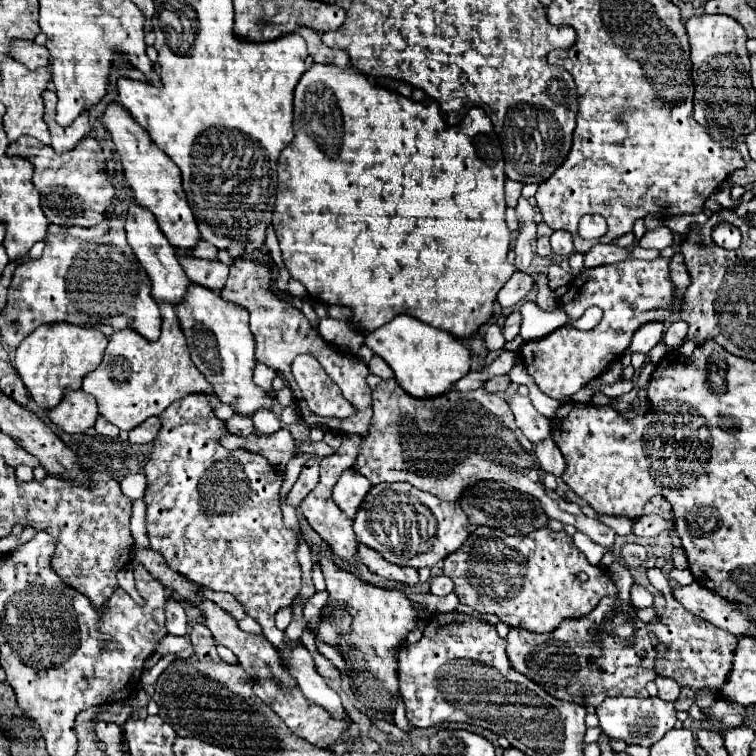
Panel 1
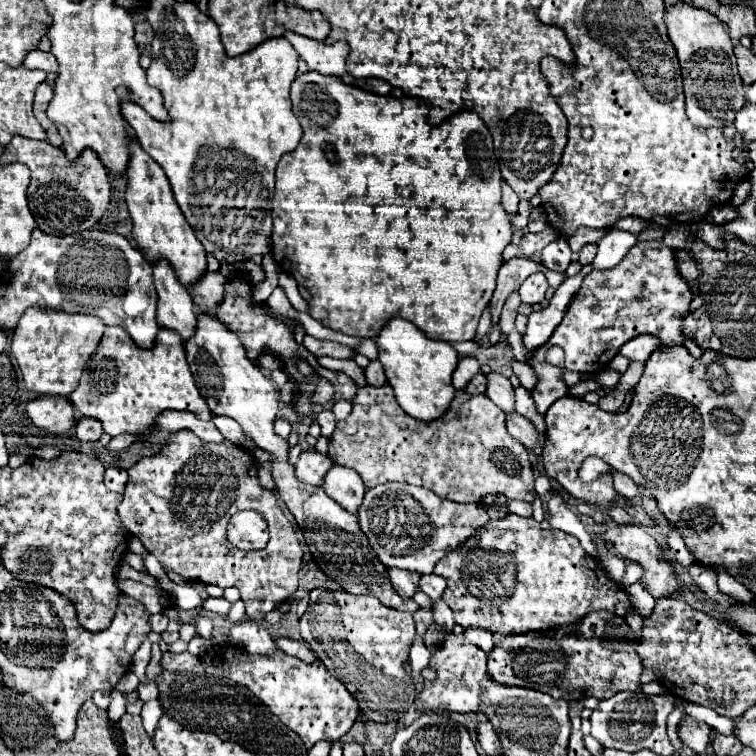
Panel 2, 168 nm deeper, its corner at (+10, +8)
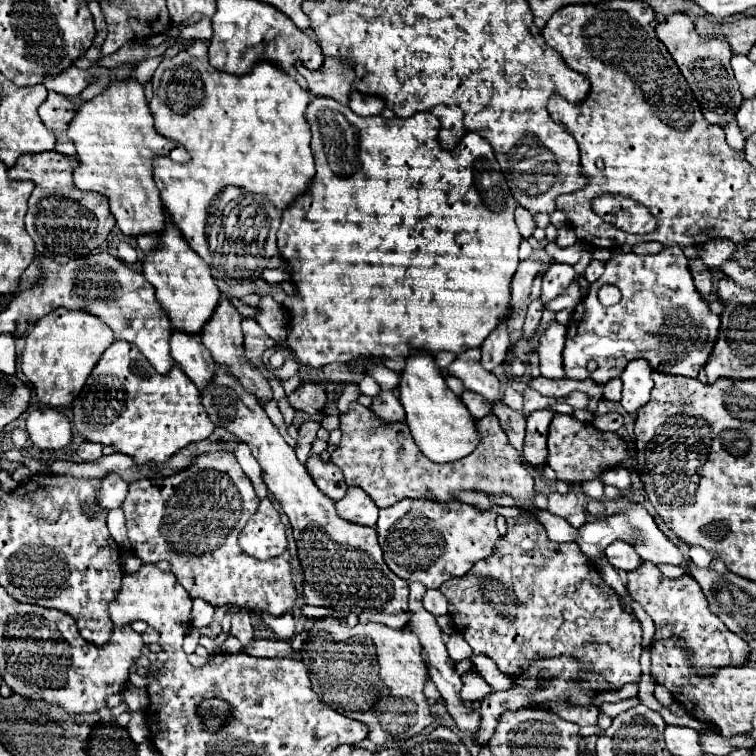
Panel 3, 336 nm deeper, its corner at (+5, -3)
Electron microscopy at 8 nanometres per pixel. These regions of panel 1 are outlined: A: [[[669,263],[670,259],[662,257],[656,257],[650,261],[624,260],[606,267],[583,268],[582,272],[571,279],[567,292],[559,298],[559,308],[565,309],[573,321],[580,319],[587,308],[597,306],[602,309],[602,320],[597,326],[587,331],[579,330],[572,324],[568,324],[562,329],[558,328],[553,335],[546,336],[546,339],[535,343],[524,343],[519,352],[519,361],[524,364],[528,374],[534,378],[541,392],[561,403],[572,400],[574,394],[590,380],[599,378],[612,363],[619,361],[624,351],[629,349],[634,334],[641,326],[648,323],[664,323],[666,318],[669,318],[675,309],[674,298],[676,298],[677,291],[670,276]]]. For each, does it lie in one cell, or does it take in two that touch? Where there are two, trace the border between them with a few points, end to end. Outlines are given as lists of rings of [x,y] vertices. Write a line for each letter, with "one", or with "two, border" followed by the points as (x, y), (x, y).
A: one

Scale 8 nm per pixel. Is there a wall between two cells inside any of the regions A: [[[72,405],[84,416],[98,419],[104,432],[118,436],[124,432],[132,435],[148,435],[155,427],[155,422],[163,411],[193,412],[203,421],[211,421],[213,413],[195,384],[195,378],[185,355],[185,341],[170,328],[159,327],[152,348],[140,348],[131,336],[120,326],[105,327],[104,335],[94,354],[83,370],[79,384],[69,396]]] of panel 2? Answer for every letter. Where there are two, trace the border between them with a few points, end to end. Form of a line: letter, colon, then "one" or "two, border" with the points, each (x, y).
A: one

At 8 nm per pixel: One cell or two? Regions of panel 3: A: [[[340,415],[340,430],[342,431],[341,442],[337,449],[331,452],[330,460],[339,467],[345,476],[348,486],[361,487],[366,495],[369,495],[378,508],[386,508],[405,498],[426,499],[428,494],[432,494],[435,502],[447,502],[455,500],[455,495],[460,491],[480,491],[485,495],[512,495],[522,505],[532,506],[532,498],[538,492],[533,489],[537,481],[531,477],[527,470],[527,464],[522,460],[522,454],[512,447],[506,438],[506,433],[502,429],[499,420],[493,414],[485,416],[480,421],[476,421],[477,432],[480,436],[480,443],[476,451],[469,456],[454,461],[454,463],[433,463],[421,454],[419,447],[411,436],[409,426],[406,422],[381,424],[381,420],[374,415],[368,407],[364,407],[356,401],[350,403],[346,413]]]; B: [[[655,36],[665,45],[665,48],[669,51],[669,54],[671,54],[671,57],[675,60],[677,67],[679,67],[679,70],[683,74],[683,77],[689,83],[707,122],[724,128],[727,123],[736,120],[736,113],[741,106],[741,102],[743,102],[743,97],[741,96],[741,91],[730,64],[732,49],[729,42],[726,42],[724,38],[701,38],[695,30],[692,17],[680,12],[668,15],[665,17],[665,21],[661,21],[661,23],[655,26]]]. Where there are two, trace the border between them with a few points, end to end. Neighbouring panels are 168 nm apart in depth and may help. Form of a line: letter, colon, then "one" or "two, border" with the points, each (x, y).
A: one
B: one

